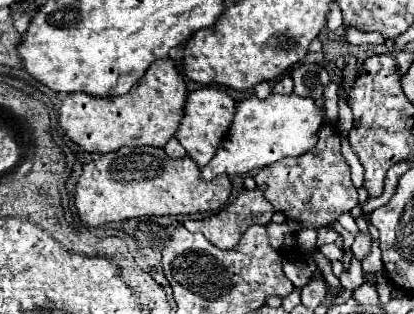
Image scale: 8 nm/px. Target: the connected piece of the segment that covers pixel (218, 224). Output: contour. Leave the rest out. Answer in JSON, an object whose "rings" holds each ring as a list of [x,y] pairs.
{"rings":[[[261,187],[241,189],[241,193],[217,215],[203,221],[185,221],[189,231],[201,231],[215,247],[231,249],[249,225],[269,225],[275,209],[263,197]]]}

